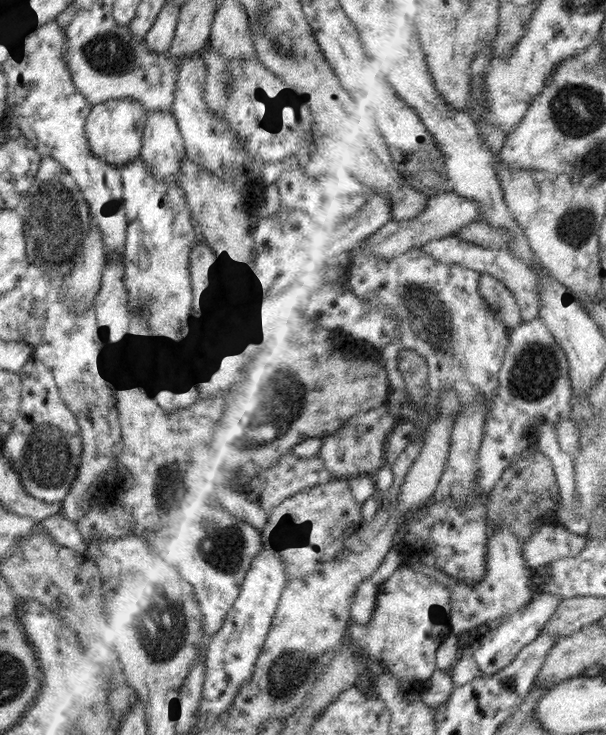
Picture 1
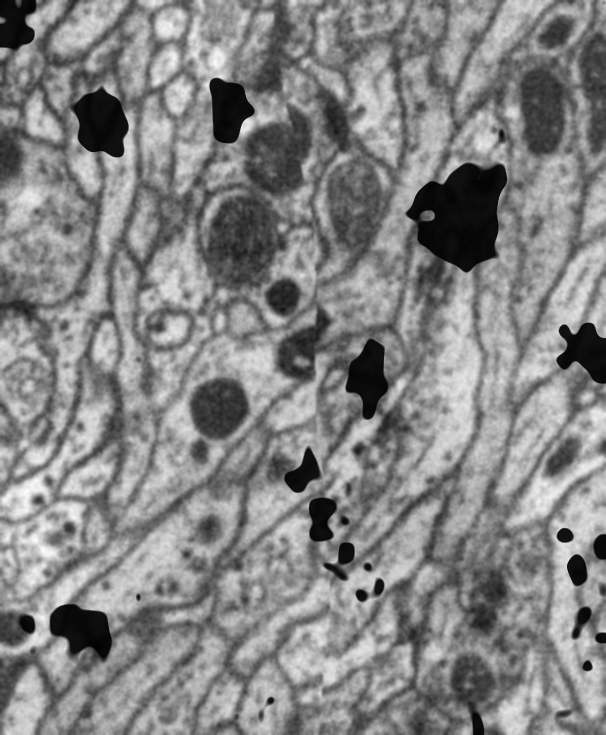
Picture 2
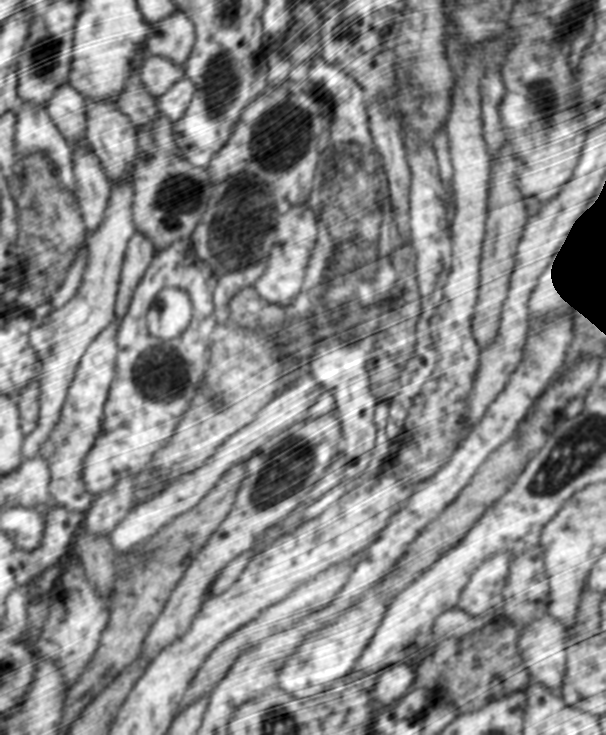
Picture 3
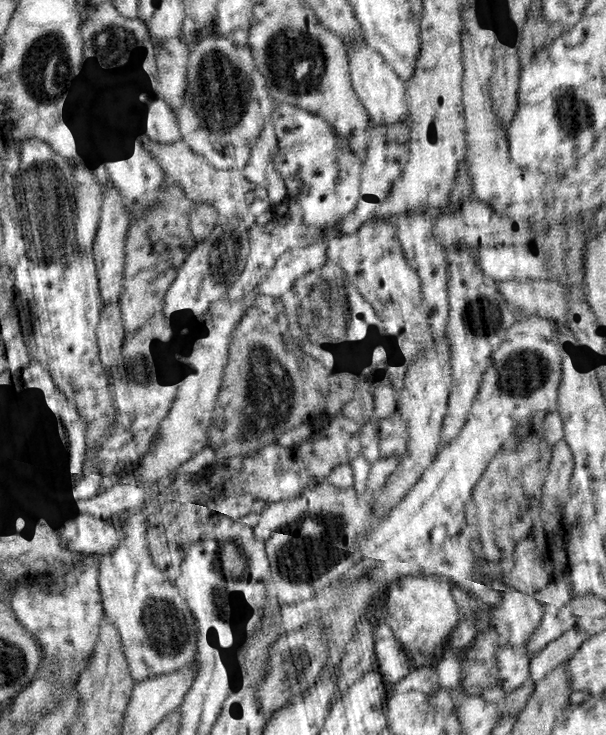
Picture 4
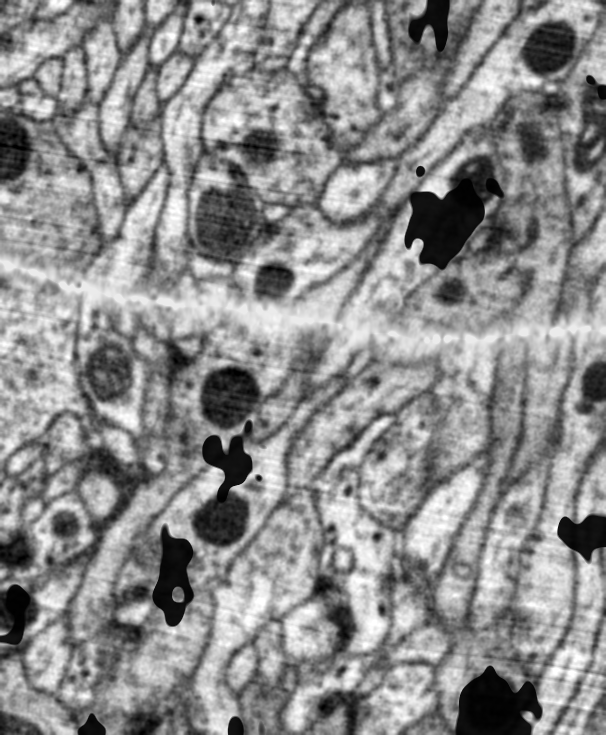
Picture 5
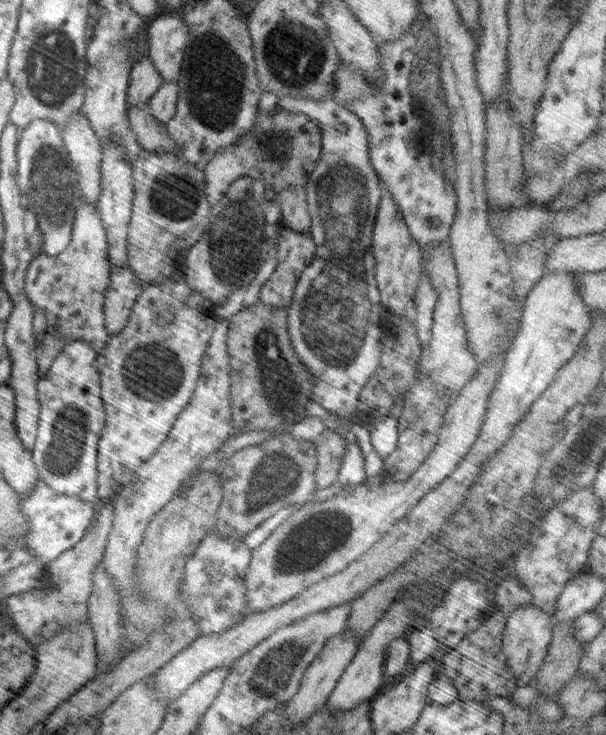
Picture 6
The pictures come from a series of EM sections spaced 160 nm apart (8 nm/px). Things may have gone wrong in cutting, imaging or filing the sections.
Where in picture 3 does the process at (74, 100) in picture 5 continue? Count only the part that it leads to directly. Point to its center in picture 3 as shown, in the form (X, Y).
(94, 188)

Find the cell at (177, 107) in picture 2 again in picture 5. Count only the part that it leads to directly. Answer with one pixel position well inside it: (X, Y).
(172, 74)

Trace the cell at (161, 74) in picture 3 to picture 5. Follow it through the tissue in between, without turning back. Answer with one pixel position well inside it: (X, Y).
(166, 40)

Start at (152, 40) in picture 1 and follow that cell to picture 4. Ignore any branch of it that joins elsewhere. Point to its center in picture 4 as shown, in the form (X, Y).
(167, 20)

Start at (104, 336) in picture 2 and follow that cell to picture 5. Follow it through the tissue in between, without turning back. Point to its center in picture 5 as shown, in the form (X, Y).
(118, 269)

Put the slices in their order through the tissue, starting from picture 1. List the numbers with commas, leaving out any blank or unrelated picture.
1, 4, 6, 3, 2, 5

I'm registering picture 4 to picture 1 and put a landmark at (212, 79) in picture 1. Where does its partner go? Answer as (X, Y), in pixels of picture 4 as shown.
(210, 91)

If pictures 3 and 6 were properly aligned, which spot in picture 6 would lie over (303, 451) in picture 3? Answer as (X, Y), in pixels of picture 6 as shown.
(293, 453)

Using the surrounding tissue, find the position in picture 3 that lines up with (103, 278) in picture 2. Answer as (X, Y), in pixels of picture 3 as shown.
(111, 267)

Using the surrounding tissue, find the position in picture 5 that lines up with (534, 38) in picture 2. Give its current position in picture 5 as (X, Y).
(523, 50)

